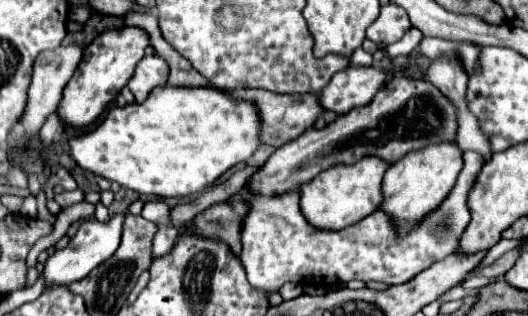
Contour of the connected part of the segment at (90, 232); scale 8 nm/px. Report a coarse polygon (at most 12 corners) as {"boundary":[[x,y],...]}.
{"boundary":[[124,213],[86,219],[40,273],[44,289],[84,279],[120,245]]}

